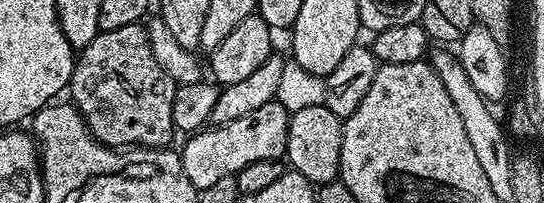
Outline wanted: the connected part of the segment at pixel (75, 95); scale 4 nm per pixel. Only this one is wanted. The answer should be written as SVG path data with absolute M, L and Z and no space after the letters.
M124 24L124 28L99 32L92 44L77 51L68 98L86 119L96 141L111 148L166 148L171 145L170 137L176 134L172 120L175 89L168 72L152 56L145 25Z

